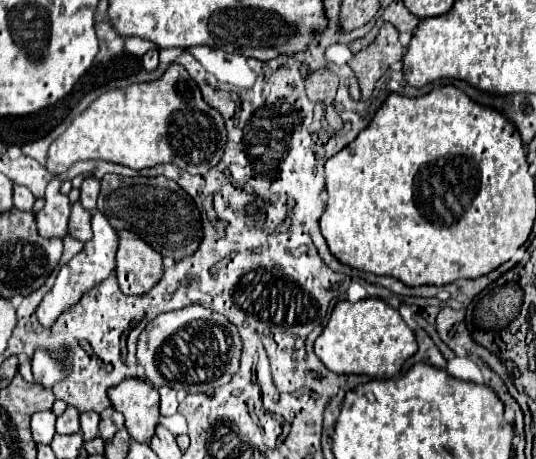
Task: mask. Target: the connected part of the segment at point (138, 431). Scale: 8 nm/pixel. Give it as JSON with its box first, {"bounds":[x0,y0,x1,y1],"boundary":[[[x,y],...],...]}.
{"bounds":[108,377,158,441],"boundary":[[[128,377],[108,389],[112,407],[126,419],[126,431],[136,441],[150,441],[158,425],[158,391],[138,377]]]}

